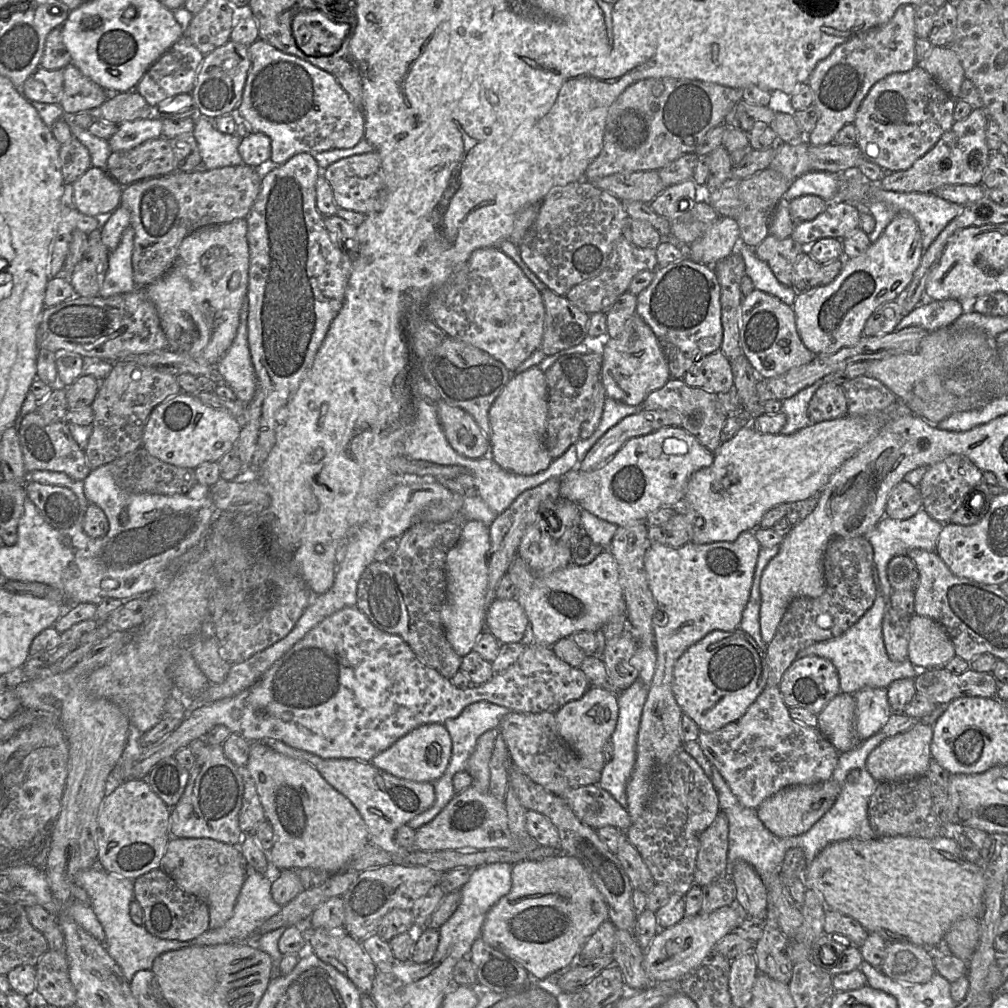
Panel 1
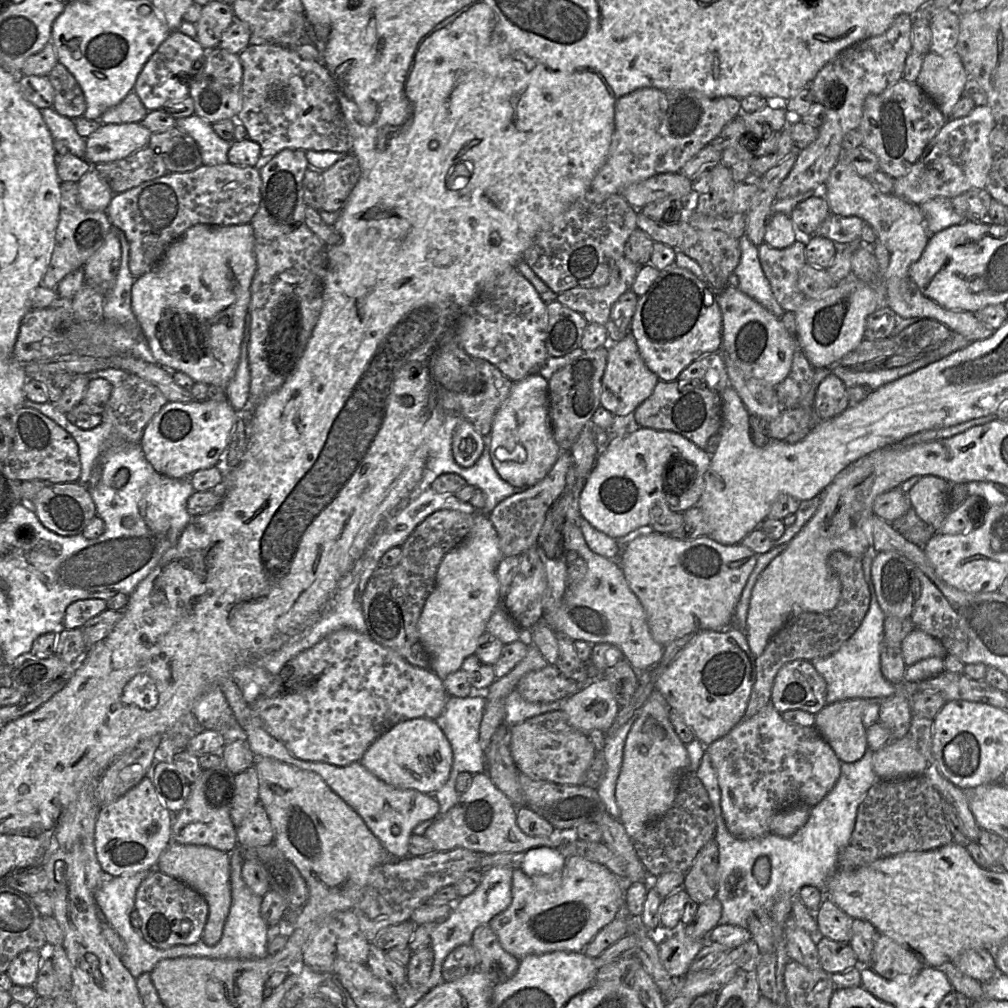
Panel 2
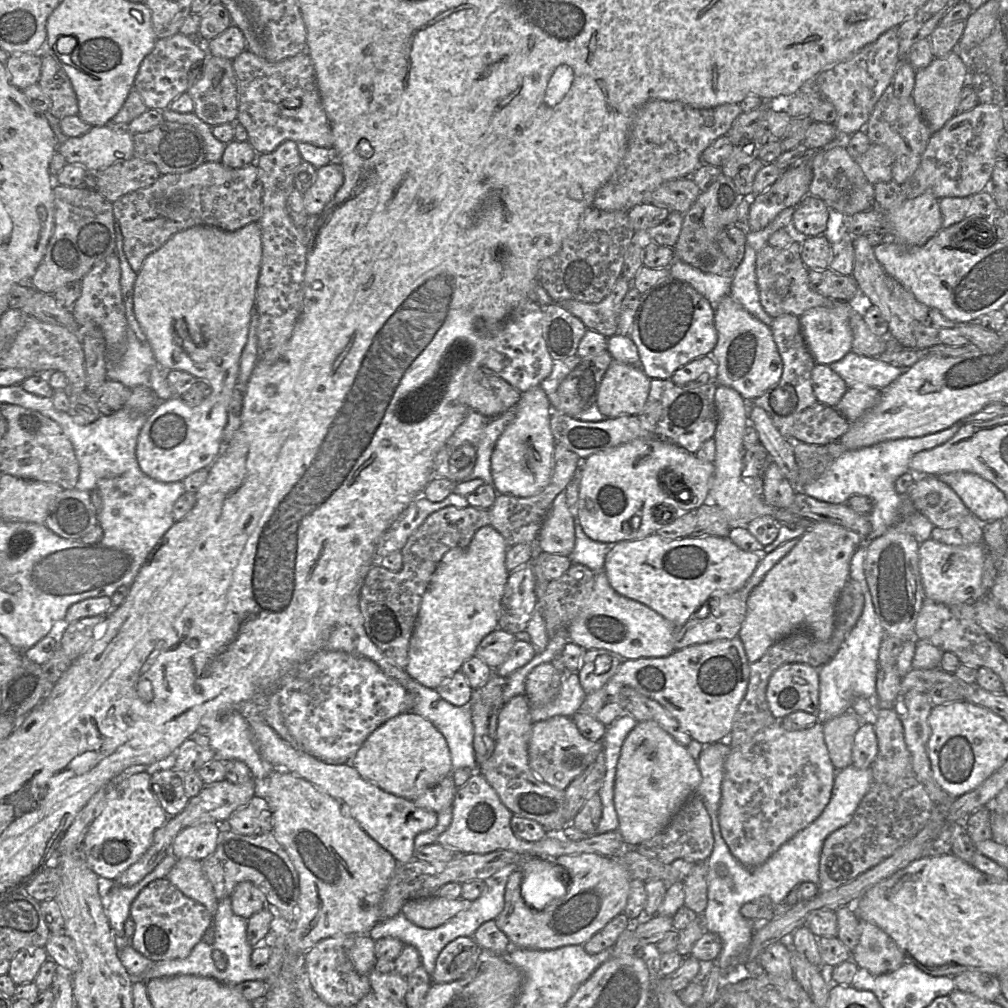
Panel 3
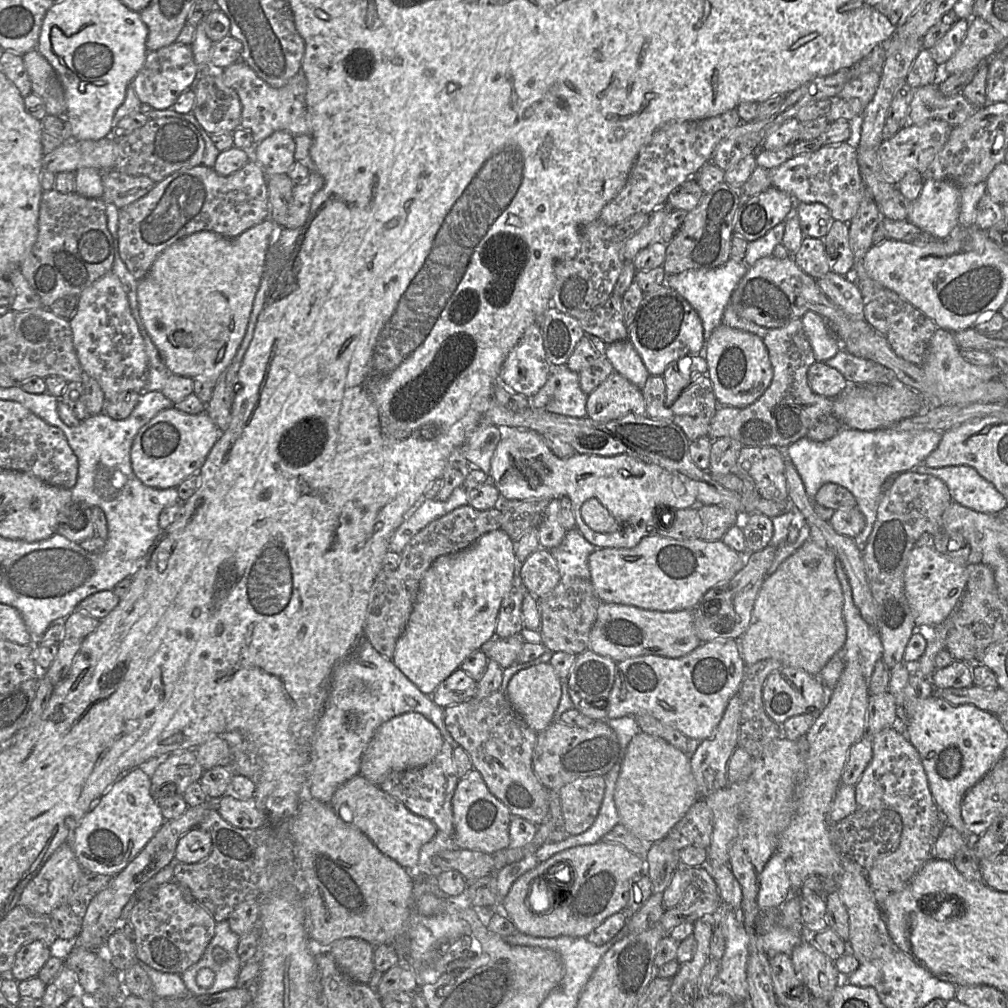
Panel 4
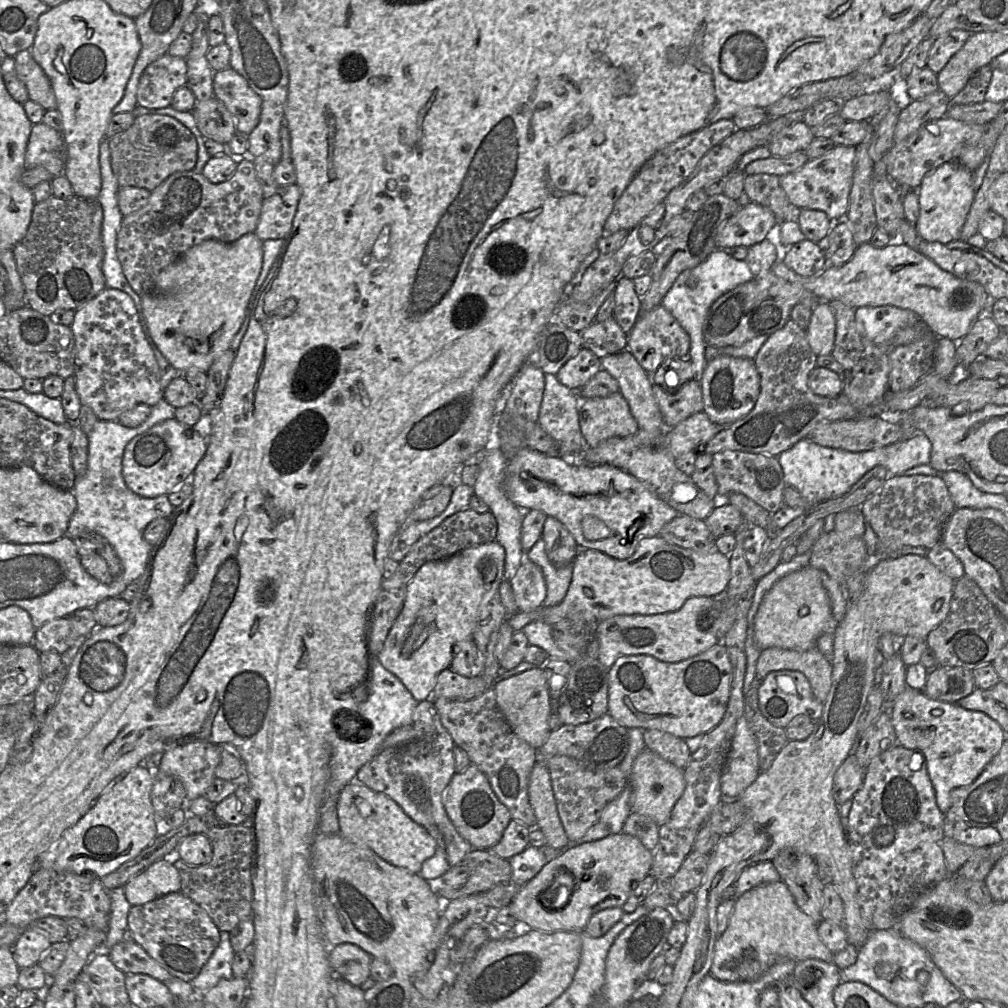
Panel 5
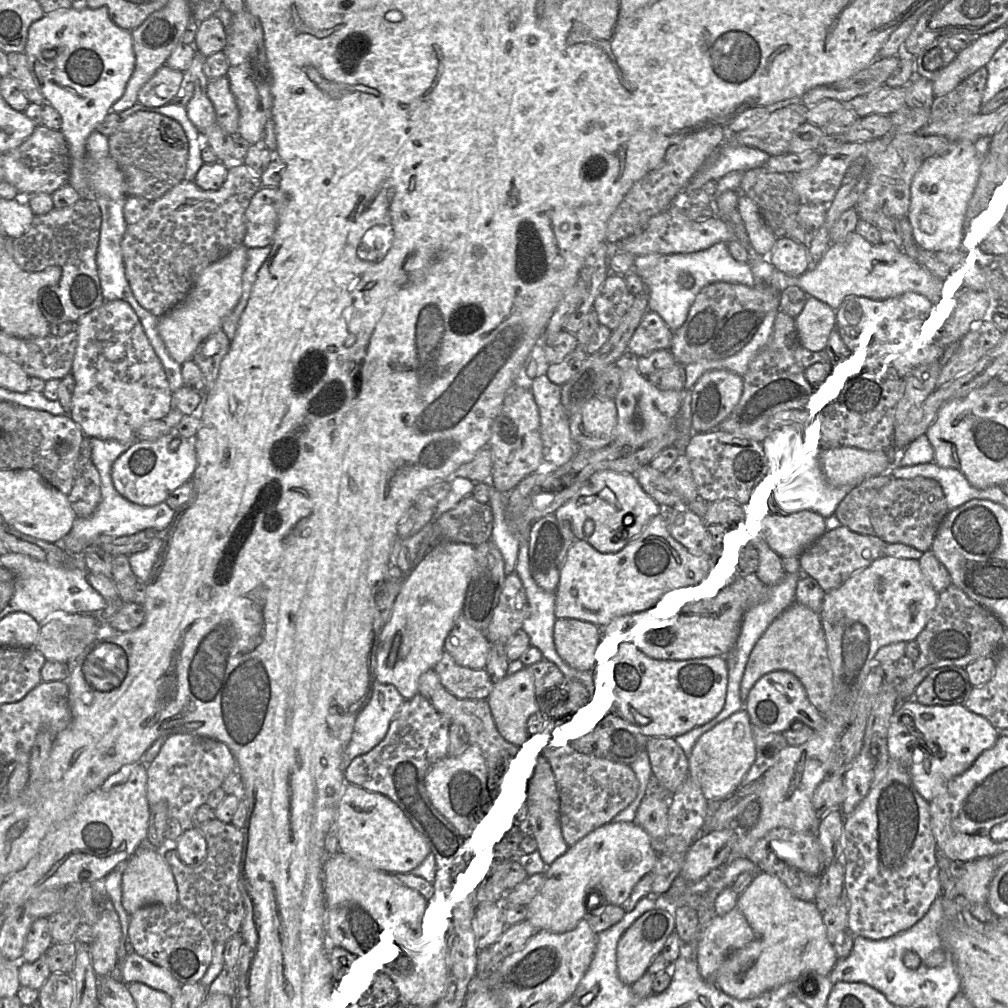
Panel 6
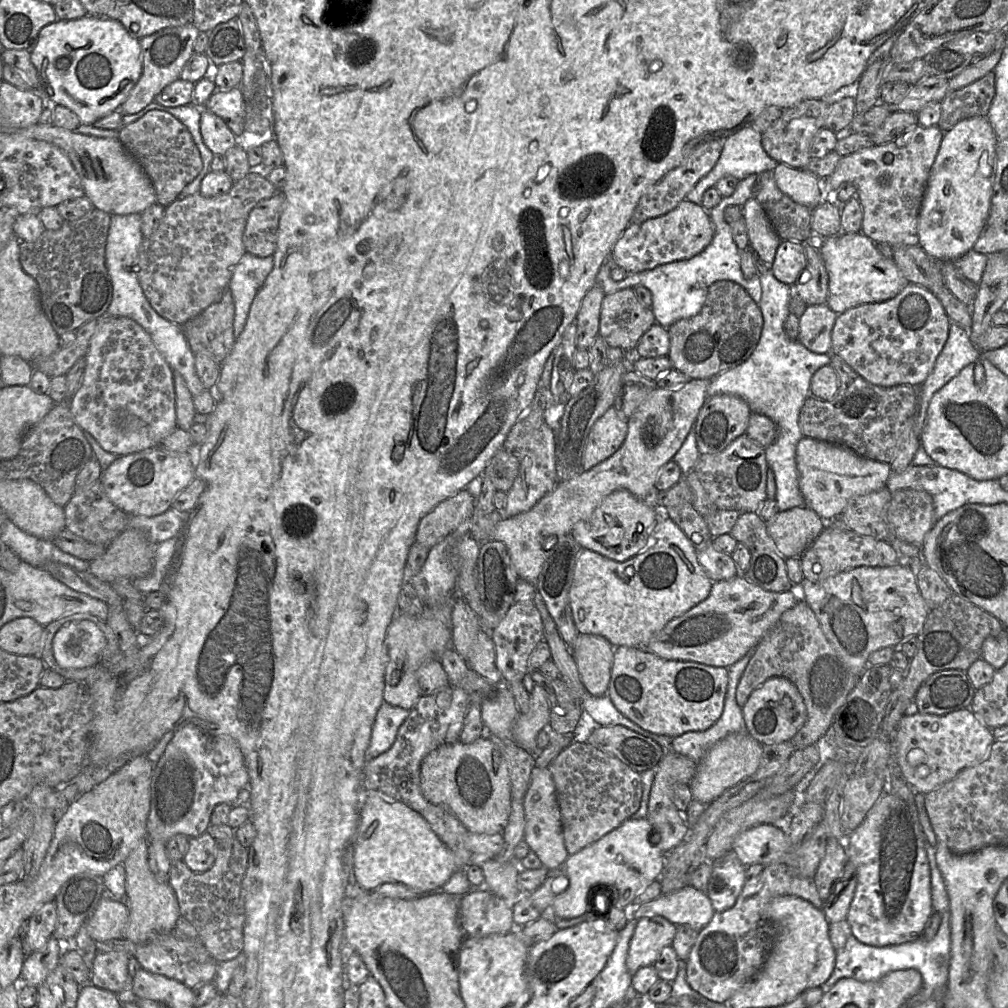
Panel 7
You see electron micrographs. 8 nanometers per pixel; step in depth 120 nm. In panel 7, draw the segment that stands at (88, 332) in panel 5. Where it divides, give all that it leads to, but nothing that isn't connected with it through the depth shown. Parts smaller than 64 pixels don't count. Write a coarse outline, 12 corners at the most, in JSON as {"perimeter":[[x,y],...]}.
{"perimeter":[[97,318],[73,418],[118,456],[177,428],[173,370],[130,318]]}

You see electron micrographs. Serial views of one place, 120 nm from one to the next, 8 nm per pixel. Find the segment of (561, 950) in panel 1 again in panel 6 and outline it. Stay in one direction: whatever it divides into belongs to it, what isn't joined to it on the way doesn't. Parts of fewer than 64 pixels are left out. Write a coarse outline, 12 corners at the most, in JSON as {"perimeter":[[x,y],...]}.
{"perimeter":[[634,822],[587,834],[551,864],[527,905],[565,932],[621,906],[657,852]]}

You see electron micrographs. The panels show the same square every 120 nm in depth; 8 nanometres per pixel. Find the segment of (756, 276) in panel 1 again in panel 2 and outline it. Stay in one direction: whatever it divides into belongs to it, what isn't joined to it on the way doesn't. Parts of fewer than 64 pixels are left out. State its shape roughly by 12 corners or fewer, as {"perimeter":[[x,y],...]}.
{"perimeter":[[746,234],[739,239],[741,257],[734,273],[738,288],[781,318],[758,257]]}

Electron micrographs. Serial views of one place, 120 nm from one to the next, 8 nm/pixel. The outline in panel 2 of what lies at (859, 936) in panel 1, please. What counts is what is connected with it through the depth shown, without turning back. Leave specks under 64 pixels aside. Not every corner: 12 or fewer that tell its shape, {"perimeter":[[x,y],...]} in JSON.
{"perimeter":[[829,898],[814,913],[819,932],[849,943],[853,918]]}

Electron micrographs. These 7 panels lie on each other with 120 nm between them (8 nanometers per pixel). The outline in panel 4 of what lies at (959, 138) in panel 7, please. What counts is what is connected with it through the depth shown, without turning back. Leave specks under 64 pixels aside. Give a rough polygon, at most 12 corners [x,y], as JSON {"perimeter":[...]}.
{"perimeter":[[926,179],[907,220],[934,239],[959,226],[960,192]]}

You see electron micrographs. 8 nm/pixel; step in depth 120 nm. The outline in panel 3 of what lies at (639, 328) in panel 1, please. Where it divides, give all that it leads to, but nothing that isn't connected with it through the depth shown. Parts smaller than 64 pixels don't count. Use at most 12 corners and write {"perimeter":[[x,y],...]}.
{"perimeter":[[612,360],[595,404],[607,418],[638,415],[651,378]]}

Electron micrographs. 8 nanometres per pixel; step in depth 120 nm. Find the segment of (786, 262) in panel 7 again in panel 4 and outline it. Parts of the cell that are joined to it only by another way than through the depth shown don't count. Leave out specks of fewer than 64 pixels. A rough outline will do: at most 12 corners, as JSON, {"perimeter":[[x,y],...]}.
{"perimeter":[[804,237],[793,259],[816,280],[831,271],[822,238]]}

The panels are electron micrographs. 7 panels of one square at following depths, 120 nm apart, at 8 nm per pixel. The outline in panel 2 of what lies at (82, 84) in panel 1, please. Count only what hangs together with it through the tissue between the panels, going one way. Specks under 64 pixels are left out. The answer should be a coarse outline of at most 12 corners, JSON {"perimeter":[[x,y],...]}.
{"perimeter":[[61,63],[47,75],[53,108],[71,119],[86,110],[84,93]]}

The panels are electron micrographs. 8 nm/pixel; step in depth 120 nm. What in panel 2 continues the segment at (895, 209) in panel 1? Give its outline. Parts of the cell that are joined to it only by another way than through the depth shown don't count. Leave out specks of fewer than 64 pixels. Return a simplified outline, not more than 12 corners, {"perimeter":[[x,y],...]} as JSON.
{"perimeter":[[946,197],[919,206],[930,236],[965,221]]}

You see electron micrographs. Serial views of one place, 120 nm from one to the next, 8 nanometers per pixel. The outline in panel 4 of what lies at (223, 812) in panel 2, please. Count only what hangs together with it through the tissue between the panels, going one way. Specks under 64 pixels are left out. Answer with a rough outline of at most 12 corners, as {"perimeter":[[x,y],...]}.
{"perimeter":[[194,827],[178,840],[175,859],[196,863],[208,857],[210,833]]}

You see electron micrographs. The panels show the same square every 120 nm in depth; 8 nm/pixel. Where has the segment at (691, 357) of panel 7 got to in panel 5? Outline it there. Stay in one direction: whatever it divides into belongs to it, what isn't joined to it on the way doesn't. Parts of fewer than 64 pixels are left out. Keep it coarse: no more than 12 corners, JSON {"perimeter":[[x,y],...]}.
{"perimeter":[[772,270],[720,296],[706,346],[771,335],[802,299],[819,300]]}

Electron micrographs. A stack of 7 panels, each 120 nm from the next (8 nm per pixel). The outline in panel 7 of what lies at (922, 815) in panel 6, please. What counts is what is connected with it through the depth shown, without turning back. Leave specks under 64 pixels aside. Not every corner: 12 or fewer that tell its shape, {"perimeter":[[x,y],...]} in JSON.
{"perimeter":[[884,792],[845,838],[846,918],[875,947],[933,913],[915,801]]}

